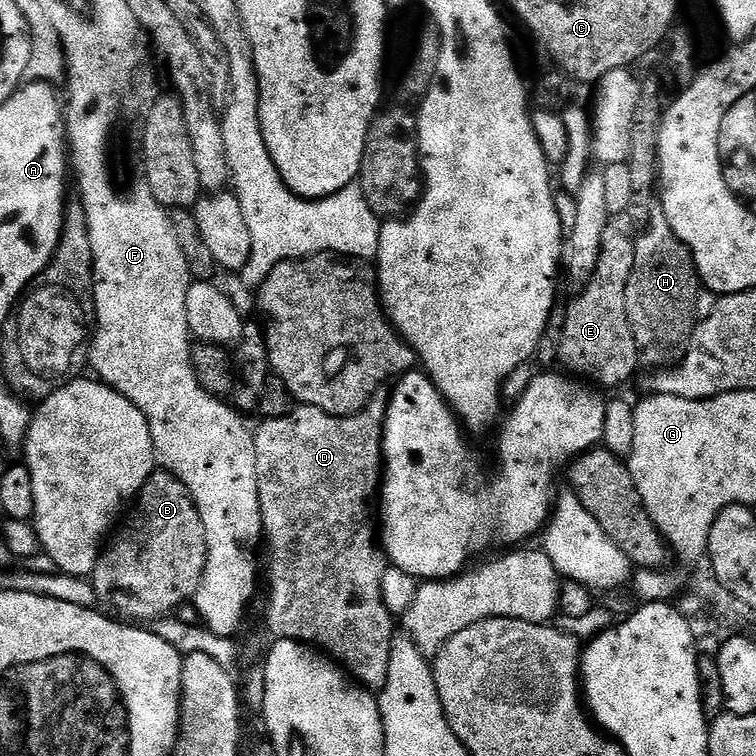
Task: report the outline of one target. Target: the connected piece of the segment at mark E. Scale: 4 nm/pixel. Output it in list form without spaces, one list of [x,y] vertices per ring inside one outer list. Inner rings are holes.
[[[611,230],[603,234],[597,265],[583,285],[585,288],[568,308],[568,317],[560,328],[558,353],[559,363],[564,363],[569,373],[577,372],[572,374],[587,378],[601,389],[626,383],[638,365],[634,334],[626,318],[626,282],[630,282],[630,270],[634,268],[634,242]]]

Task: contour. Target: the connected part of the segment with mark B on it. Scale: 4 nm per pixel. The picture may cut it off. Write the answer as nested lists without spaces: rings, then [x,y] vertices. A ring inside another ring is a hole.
[[[157,470],[142,486],[140,495],[134,501],[136,513],[119,525],[118,531],[107,541],[101,551],[98,562],[90,577],[97,601],[105,609],[119,614],[128,622],[155,622],[167,617],[179,604],[184,604],[195,597],[204,577],[204,567],[208,561],[208,543],[204,537],[204,524],[200,521],[198,510],[182,482],[169,472]]]

